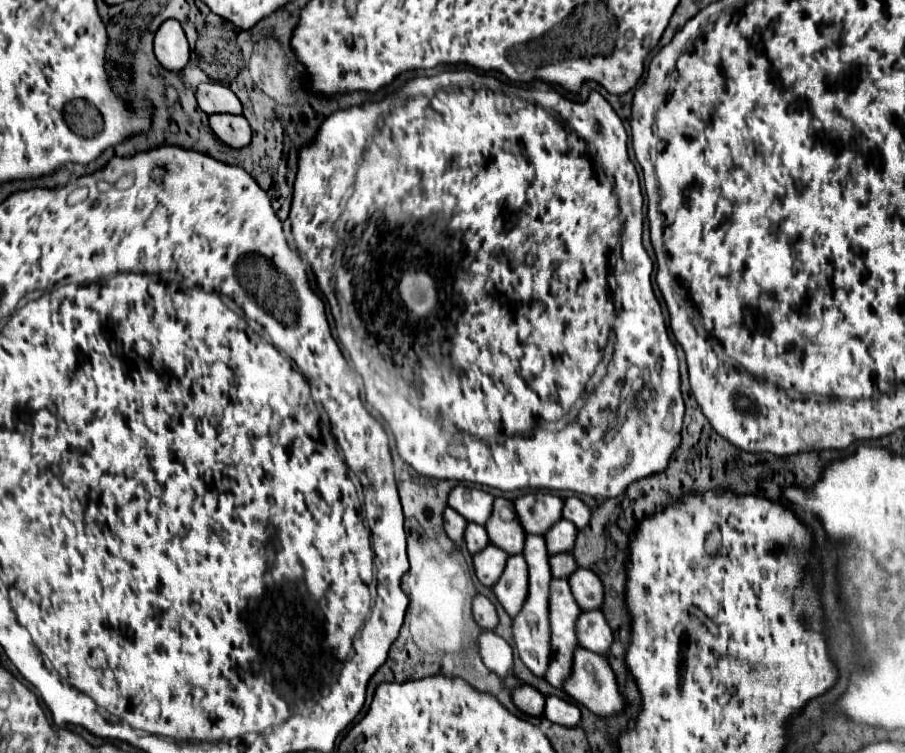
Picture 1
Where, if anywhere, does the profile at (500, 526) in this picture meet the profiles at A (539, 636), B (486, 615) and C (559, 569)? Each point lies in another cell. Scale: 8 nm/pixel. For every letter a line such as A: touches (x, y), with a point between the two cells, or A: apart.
A: touches (524, 543)
B: apart
C: apart

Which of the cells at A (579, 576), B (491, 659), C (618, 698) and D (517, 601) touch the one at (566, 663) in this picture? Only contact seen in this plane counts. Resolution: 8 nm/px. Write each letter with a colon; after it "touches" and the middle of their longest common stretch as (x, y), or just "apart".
A: touches (573, 595)
B: apart
C: touches (572, 665)
D: apart

